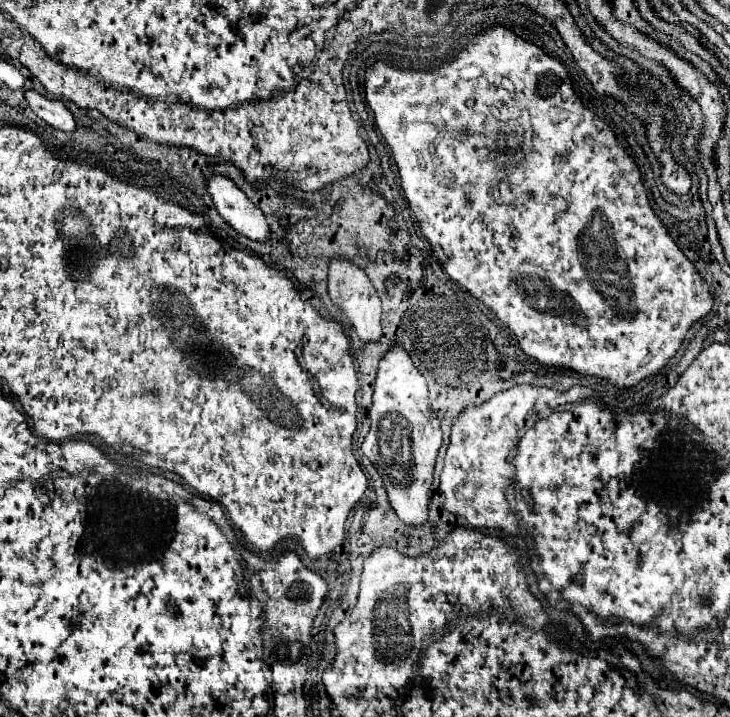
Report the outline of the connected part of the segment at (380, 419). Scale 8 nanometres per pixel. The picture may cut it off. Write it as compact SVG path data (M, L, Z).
M391 348L379 362L373 406L369 410L371 430L365 436L361 450L379 472L397 518L407 526L427 522L433 468L441 446L441 428L427 394L427 384L413 366L409 354L401 348Z

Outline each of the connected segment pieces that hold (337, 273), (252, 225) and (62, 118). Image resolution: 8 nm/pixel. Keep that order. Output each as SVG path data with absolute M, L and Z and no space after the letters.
M331 260L329 264L329 296L331 302L343 310L347 320L355 326L361 342L379 342L381 338L381 300L369 278L361 268L347 260Z
M213 176L207 186L221 218L253 242L269 242L271 228L263 212L225 176Z
M35 90L25 92L25 100L29 102L29 108L41 120L45 120L49 126L63 130L63 132L75 132L77 130L73 114L65 108L65 104L61 100L49 100L49 98L37 94Z

